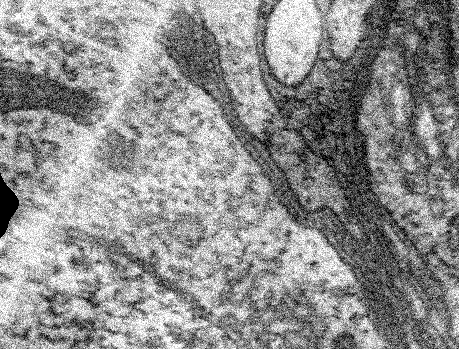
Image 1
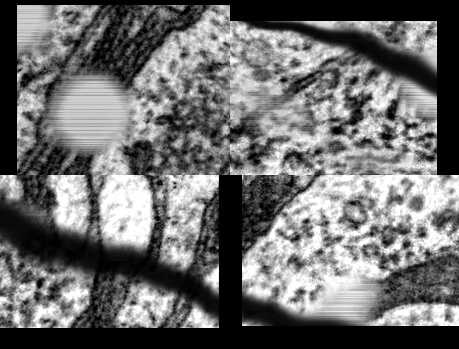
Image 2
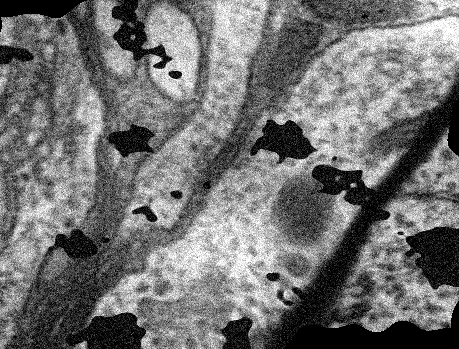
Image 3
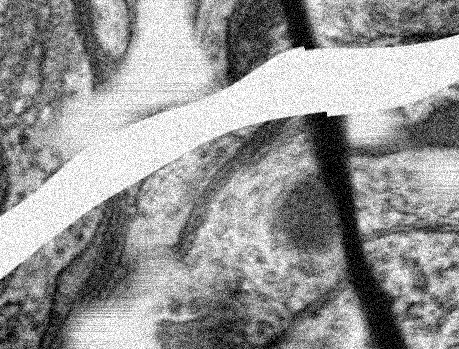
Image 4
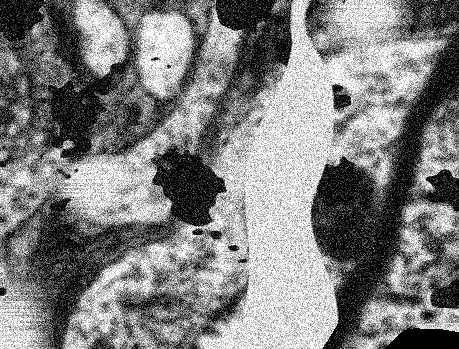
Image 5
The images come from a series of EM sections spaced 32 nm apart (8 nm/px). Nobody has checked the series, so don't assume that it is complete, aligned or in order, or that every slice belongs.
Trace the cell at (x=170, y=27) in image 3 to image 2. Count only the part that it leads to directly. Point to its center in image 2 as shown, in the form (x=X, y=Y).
(x=124, y=202)

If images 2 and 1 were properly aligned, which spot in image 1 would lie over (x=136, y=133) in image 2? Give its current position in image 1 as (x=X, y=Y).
(x=348, y=329)

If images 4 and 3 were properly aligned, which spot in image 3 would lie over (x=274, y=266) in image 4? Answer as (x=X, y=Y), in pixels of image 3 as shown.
(x=264, y=257)

